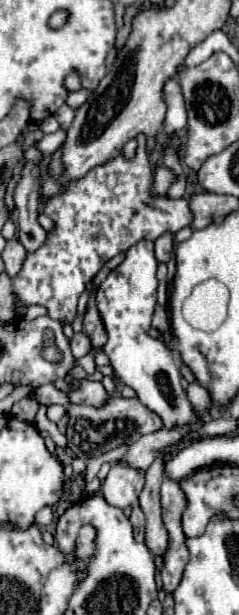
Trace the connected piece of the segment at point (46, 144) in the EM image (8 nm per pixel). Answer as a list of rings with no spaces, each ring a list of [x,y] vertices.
[[[58,128],[54,134],[46,134],[46,136],[40,140],[38,148],[40,148],[42,154],[48,158],[50,154],[54,154],[54,152],[62,146],[64,138],[66,138],[66,130],[64,130],[64,128]]]

